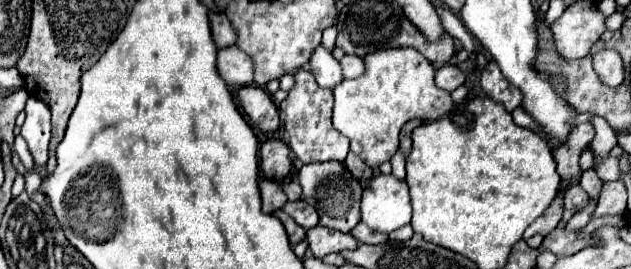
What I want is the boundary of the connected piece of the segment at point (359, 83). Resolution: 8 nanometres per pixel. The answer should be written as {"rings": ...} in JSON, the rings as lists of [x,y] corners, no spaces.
{"rings":[[[387,49],[365,57],[365,73],[333,89],[333,125],[351,141],[351,151],[377,169],[399,149],[399,131],[409,119],[441,119],[459,105],[433,83],[433,65],[417,49]]]}

